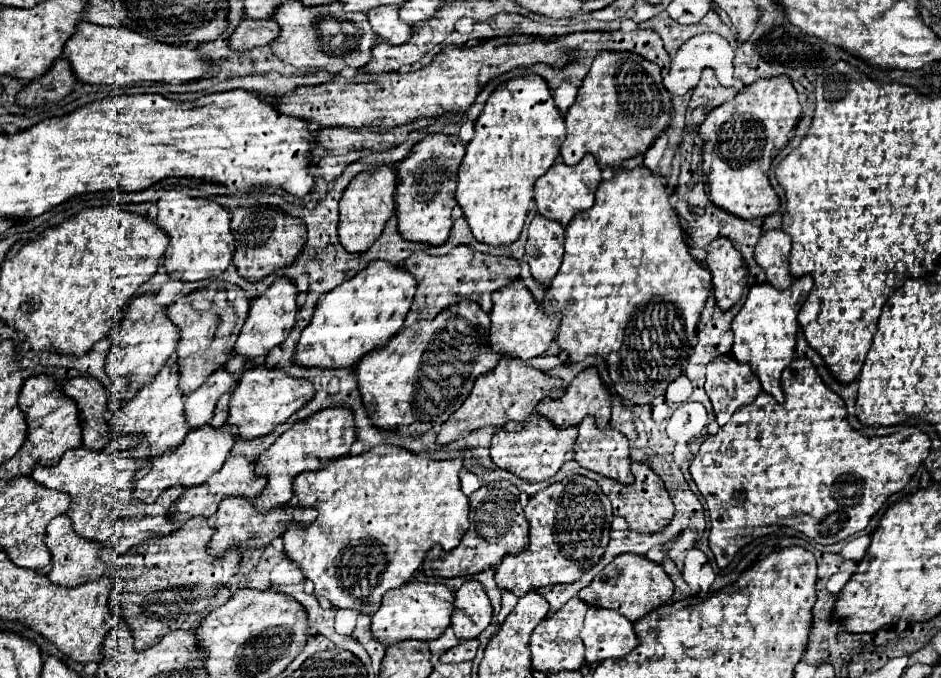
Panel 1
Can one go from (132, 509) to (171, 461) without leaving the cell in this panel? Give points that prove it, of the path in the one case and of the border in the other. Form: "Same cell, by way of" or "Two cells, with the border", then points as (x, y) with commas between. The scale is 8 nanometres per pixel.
Two cells, with the border (138, 476), (133, 485), (134, 498), (142, 502), (154, 503), (156, 498), (161, 496), (161, 493), (166, 488), (178, 485)

